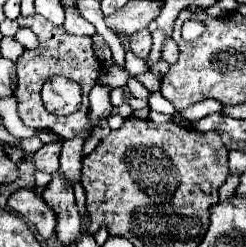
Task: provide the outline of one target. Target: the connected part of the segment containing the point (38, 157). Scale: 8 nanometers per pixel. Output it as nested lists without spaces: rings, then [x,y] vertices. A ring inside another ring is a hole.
[[[57,140],[57,142],[49,142],[49,144],[43,144],[41,150],[35,152],[35,166],[41,170],[41,172],[55,172],[59,170],[59,154],[61,154],[61,146],[63,146],[63,140]]]

